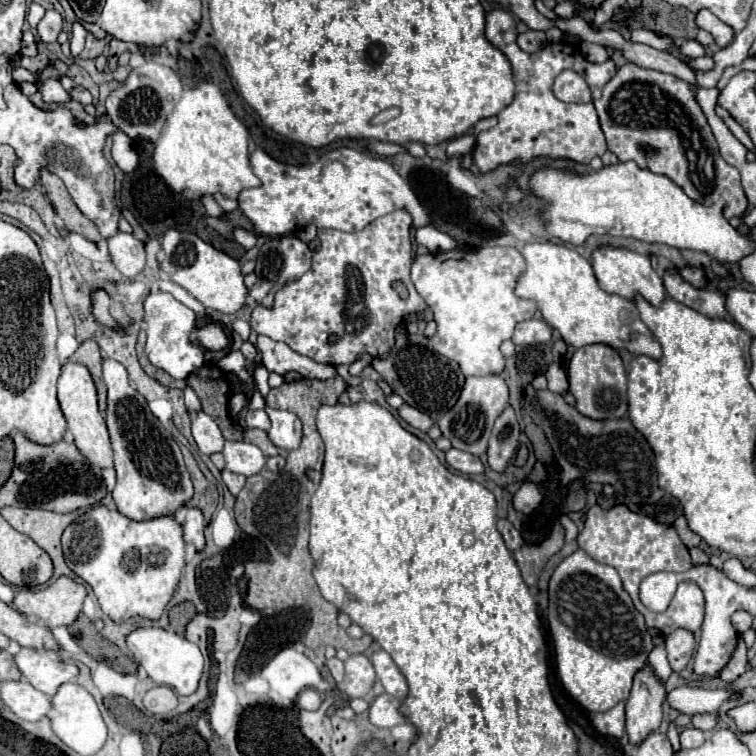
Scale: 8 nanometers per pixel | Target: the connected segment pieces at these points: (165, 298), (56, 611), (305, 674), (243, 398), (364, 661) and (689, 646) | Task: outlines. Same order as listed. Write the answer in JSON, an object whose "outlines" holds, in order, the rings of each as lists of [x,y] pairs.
{"outlines":[[[[152,292],[144,300],[144,324],[146,324],[146,356],[150,362],[168,372],[176,380],[186,380],[196,368],[204,366],[204,352],[190,344],[188,336],[196,324],[196,312],[186,308],[174,296],[166,292]]],[[[60,576],[50,586],[24,592],[22,606],[32,606],[28,614],[34,614],[46,626],[70,626],[82,610],[86,588],[68,576]]],[[[282,648],[264,668],[262,668],[262,678],[264,680],[268,680],[268,684],[270,684],[270,696],[272,696],[272,700],[278,704],[278,706],[290,706],[290,704],[294,704],[294,700],[296,700],[296,696],[298,696],[298,692],[300,690],[304,690],[304,688],[316,688],[320,682],[322,682],[322,676],[320,676],[320,670],[314,666],[314,662],[308,658],[308,656],[304,656],[302,652],[298,652],[298,650],[294,650],[294,648]]],[[[238,392],[238,394],[234,394],[232,398],[230,398],[230,404],[228,404],[228,408],[230,408],[230,414],[232,416],[236,416],[240,410],[244,410],[246,406],[250,404],[250,400],[248,400],[248,396],[244,394],[244,392]]],[[[352,654],[346,660],[346,674],[340,688],[348,694],[348,698],[366,698],[374,680],[376,674],[370,658],[366,654]]],[[[676,630],[666,638],[668,662],[674,672],[682,672],[694,654],[694,634],[688,630]]]]}

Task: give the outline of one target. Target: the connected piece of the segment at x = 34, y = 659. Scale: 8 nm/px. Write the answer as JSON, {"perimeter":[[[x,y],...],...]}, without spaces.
{"perimeter":[[[20,648],[20,652],[14,656],[14,662],[22,672],[22,678],[48,696],[54,696],[60,684],[76,680],[78,674],[74,664],[62,662],[48,652],[38,652],[32,648]]]}

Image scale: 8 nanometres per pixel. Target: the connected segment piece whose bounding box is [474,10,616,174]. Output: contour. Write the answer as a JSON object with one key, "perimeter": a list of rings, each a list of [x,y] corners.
{"perimeter":[[[492,10],[486,16],[486,38],[510,60],[516,96],[512,104],[498,114],[498,124],[478,136],[474,146],[474,164],[482,174],[492,172],[502,164],[528,164],[538,156],[590,164],[594,156],[602,156],[606,152],[606,140],[600,130],[594,104],[566,104],[558,100],[552,94],[552,82],[562,70],[570,68],[588,82],[594,98],[600,98],[604,84],[616,74],[614,62],[606,60],[602,64],[592,64],[578,52],[578,48],[564,42],[548,44],[534,54],[526,54],[518,48],[516,34],[514,16],[508,10]]]}

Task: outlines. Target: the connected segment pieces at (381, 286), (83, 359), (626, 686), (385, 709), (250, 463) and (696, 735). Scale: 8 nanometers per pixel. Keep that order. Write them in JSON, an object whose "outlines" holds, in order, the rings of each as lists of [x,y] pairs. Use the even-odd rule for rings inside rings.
{"outlines":[[[[394,210],[352,234],[318,230],[320,250],[314,252],[312,268],[276,292],[272,310],[254,308],[250,320],[252,330],[288,344],[294,352],[320,364],[352,364],[362,354],[386,358],[394,346],[396,328],[404,318],[426,310],[426,302],[410,282],[410,266],[414,262],[410,228],[410,214]],[[396,280],[408,288],[406,300],[400,300],[392,288]],[[330,334],[340,336],[334,346],[328,344]]],[[[86,340],[80,344],[80,348],[70,356],[70,362],[80,362],[84,364],[96,384],[98,390],[98,404],[100,404],[100,412],[106,412],[106,384],[102,382],[102,354],[100,348],[94,340]]],[[[576,550],[564,558],[550,578],[548,590],[548,626],[556,650],[556,670],[568,694],[580,702],[588,712],[606,712],[620,700],[626,700],[632,688],[632,676],[640,670],[652,650],[652,638],[642,614],[634,608],[630,596],[624,592],[618,572],[612,566],[600,564],[584,550]]],[[[380,694],[370,704],[368,718],[378,728],[392,728],[396,724],[404,724],[408,720],[398,712],[398,706],[400,706],[398,698],[394,698],[390,694]]],[[[226,440],[222,454],[226,458],[226,470],[244,476],[258,474],[266,464],[262,450],[248,440]]],[[[688,726],[680,732],[680,746],[682,748],[696,748],[706,740],[706,734],[694,726]]]]}

